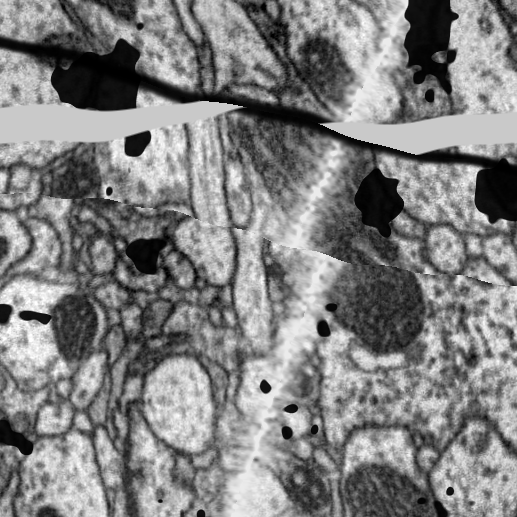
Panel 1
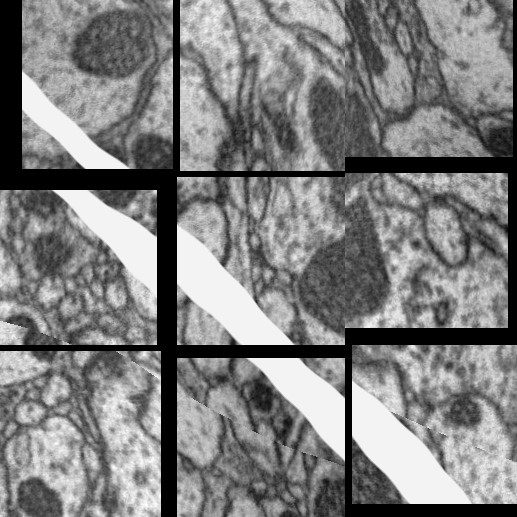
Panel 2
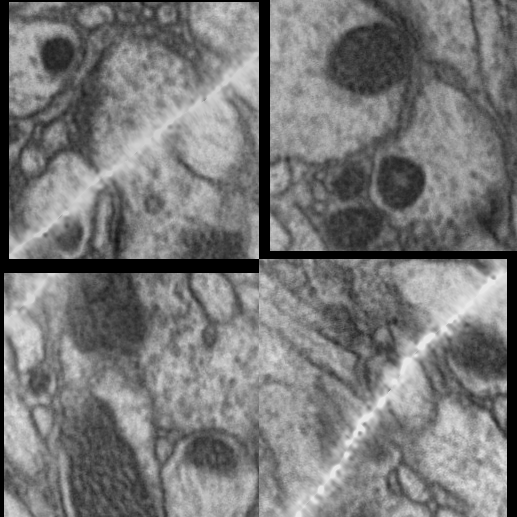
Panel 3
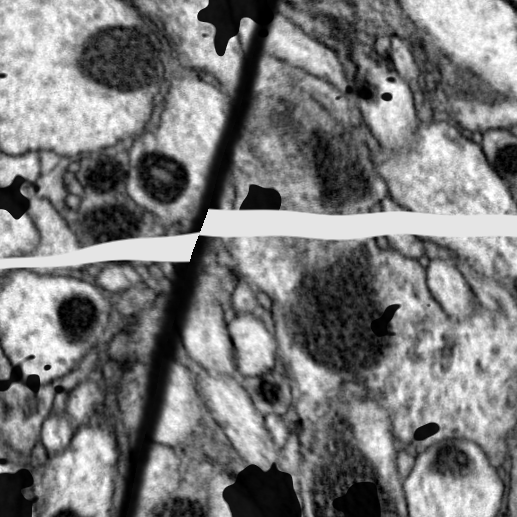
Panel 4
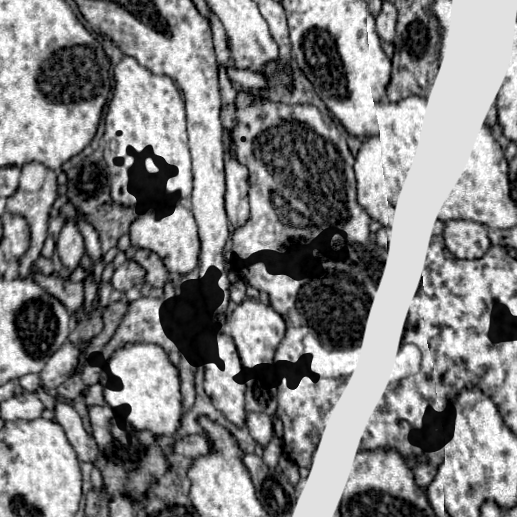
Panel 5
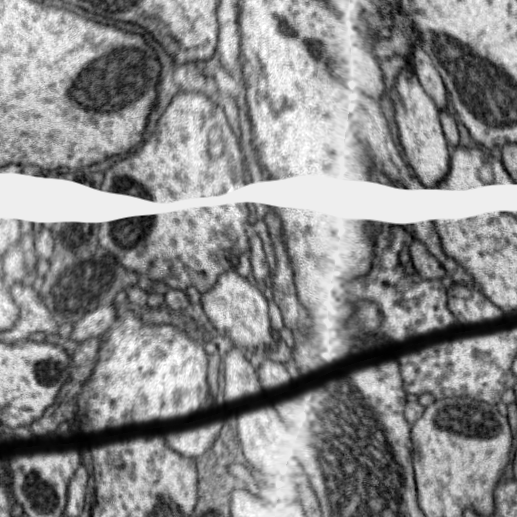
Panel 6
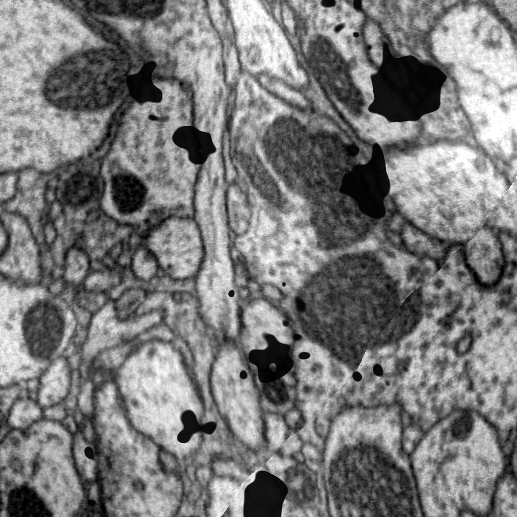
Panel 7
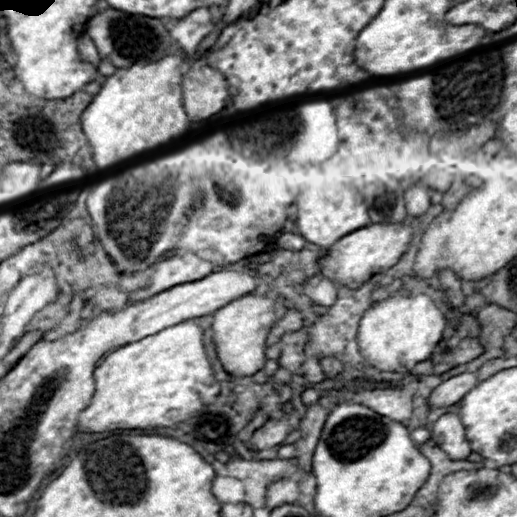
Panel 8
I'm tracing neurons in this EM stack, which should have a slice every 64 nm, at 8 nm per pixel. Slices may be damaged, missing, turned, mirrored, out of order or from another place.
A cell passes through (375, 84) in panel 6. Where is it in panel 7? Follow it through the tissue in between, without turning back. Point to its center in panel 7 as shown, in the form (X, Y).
(259, 42)

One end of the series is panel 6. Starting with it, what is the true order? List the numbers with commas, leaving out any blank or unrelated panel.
6, 3, 4, 2, 7, 1, 5, 8

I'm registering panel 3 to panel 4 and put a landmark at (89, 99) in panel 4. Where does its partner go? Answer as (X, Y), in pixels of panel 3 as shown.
(333, 105)

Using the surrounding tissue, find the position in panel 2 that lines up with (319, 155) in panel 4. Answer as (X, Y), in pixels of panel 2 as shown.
(344, 144)

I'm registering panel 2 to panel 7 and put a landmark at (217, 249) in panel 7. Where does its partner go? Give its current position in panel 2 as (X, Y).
(236, 232)

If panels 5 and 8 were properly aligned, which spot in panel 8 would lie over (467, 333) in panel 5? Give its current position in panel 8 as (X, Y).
(310, 68)

